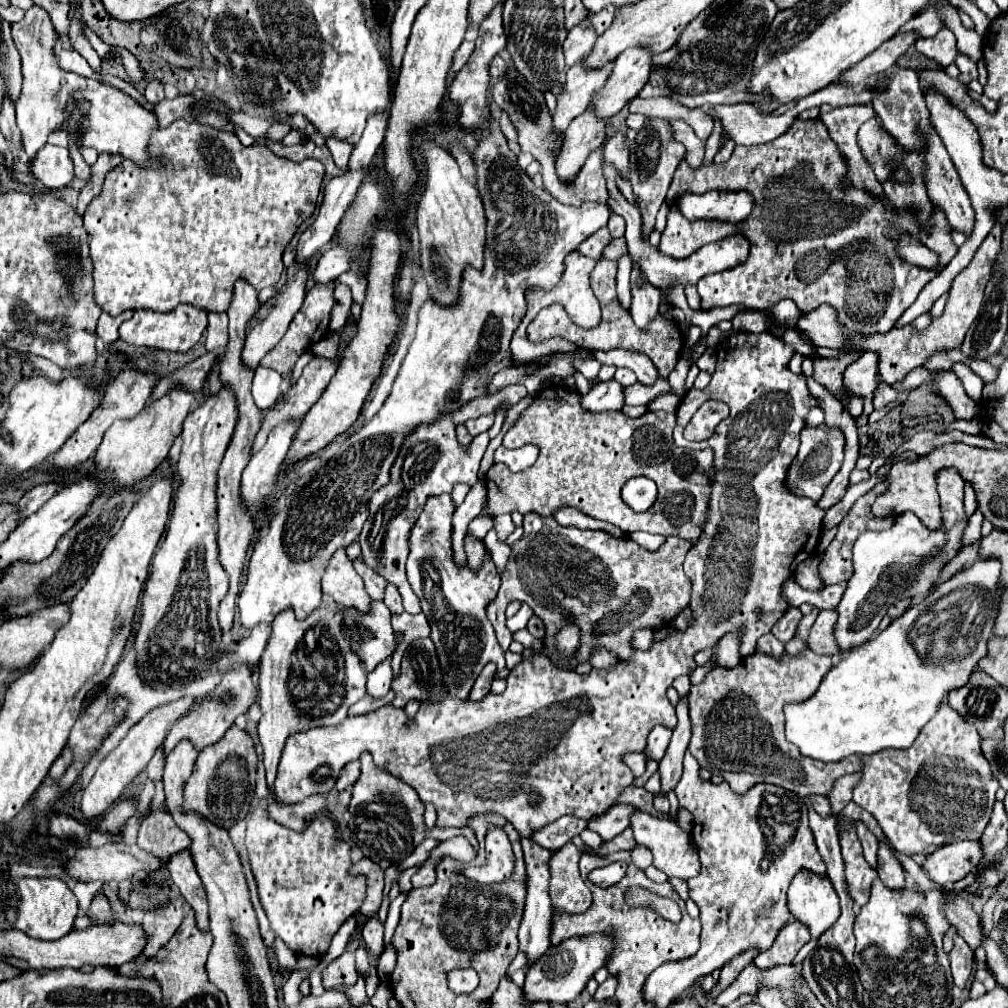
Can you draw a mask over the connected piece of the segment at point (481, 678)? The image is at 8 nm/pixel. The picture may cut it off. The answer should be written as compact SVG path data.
M488 663L480 671L480 675L478 675L478 679L476 679L476 683L474 683L472 691L470 691L472 701L482 701L490 693L490 683L494 679L494 673L496 673L496 663Z

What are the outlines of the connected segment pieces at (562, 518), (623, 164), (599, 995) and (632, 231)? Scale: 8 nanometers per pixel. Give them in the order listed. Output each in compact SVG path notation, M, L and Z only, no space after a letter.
M558 507L558 509L552 513L552 517L554 517L560 525L574 525L574 527L578 525L578 527L582 527L582 530L604 530L615 537L625 535L614 525L606 521L592 519L592 517L584 515L582 511L574 509L574 507Z
M616 133L612 137L608 137L606 145L604 145L604 163L610 163L618 169L620 175L626 177L626 171L628 171L628 149L624 149L624 135L622 133Z
M608 977L604 983L598 985L598 989L596 989L596 993L594 993L594 999L602 1001L602 999L612 997L612 995L614 995L614 987L616 987L616 981L614 981L612 977Z
M613 166L604 167L610 209L626 219L626 235L624 235L624 237L626 237L626 243L628 243L628 251L630 251L630 255L624 253L624 255L618 259L618 299L620 299L622 307L626 307L626 309L630 307L630 271L632 271L632 259L638 261L638 263L642 263L642 271L646 271L646 277L650 277L652 283L658 285L660 289L664 289L666 285L676 283L676 281L682 283L682 285L688 285L688 283L696 285L698 279L704 277L704 275L708 275L708 273L726 271L726 269L730 269L730 267L736 267L736 265L740 265L740 263L746 261L746 257L748 257L748 249L750 249L750 243L748 243L748 239L746 239L744 235L730 235L730 237L726 237L726 239L722 239L722 241L716 241L716 243L704 245L704 247L698 249L694 255L690 255L688 259L682 259L682 261L678 261L678 259L670 259L670 257L658 253L658 251L648 243L648 239L642 237L642 219L640 219L640 215L638 215L638 207L632 205L632 203L628 203L628 201L624 199L624 195L618 191L615 181L616 173L617 171Z

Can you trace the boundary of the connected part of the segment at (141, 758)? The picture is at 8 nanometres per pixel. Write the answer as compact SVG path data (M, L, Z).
M180 697L178 701L160 705L156 709L152 709L146 717L142 717L130 731L128 735L122 739L122 743L106 755L106 759L98 765L98 771L94 775L94 779L90 781L90 785L86 787L86 791L82 793L82 815L86 819L92 819L96 815L102 815L124 791L124 787L128 783L132 783L132 779L148 765L148 761L152 759L152 755L156 753L158 745L164 741L166 731L170 731L170 727L174 725L176 719L180 719L194 703L194 697Z

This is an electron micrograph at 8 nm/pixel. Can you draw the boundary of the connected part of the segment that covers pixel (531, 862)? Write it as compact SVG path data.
M522 837L520 841L522 841L522 851L524 851L524 863L526 863L526 905L524 905L524 917L520 923L518 939L520 939L520 951L524 951L528 957L528 963L532 963L534 959L538 959L538 955L544 955L546 949L550 947L552 907L550 907L550 897L546 895L546 887L550 881L548 861L552 853L528 837Z

